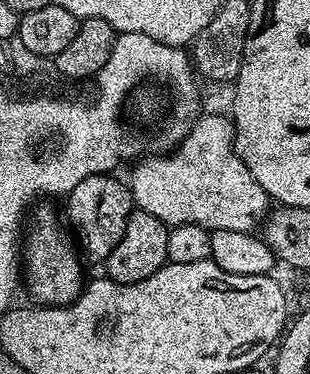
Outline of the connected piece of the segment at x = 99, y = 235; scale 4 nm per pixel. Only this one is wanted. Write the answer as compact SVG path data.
M91 174L80 180L66 196L66 212L76 230L79 247L100 262L105 261L114 245L122 240L126 230L126 220L135 209L131 185L111 174Z

